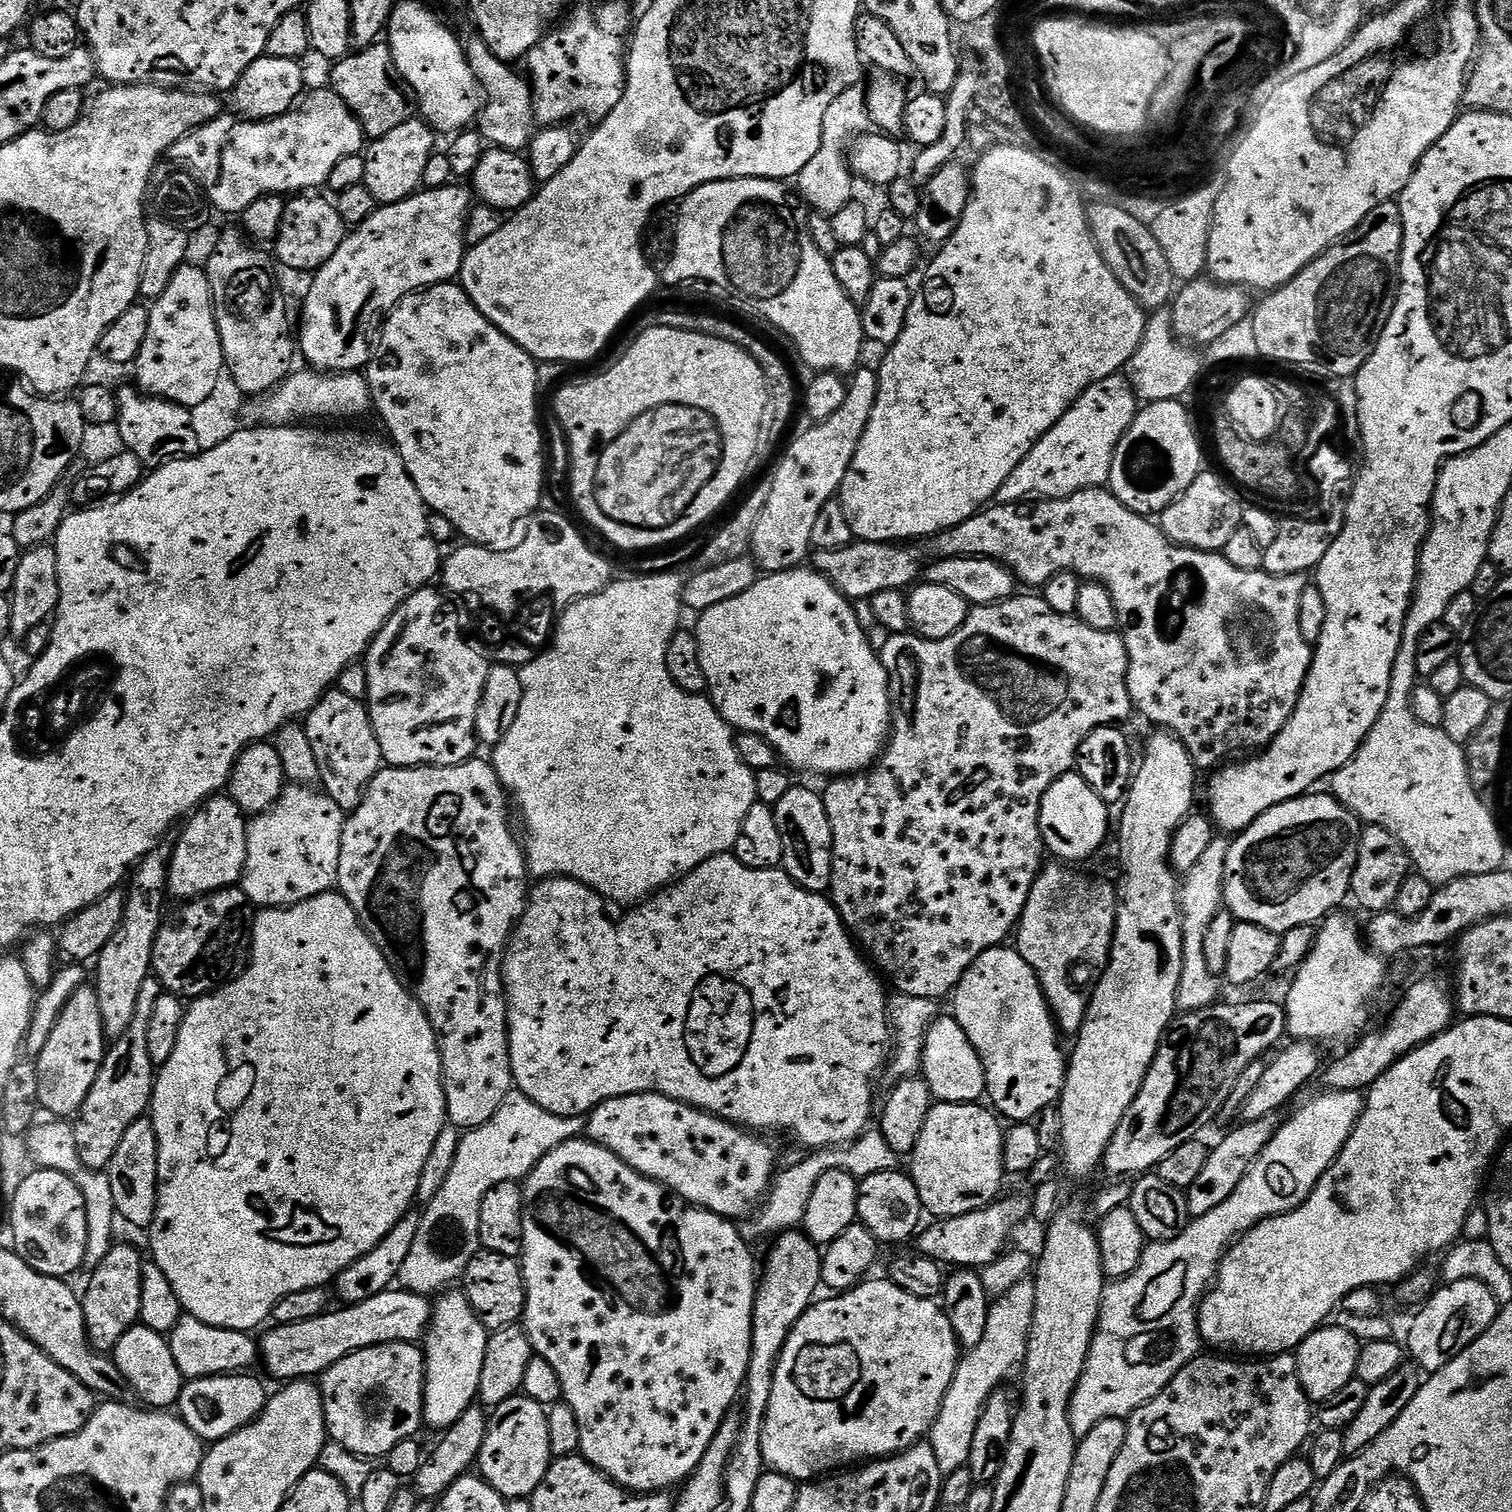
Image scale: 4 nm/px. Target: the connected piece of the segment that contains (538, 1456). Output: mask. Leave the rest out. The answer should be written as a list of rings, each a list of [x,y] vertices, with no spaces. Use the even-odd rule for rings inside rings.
[[[517,1394],[495,1408],[482,1442],[478,1472],[499,1496],[507,1501],[531,1497],[542,1478],[546,1478],[546,1470],[552,1465],[553,1459],[545,1405],[534,1402],[526,1395]]]

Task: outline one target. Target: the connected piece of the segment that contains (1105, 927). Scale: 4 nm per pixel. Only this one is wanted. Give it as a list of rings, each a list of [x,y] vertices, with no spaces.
[[[1051,863],[1036,876],[1014,942],[1019,955],[1034,970],[1059,1031],[1074,1036],[1080,1031],[1093,991],[1108,964],[1116,932],[1117,887],[1084,878],[1063,863]]]

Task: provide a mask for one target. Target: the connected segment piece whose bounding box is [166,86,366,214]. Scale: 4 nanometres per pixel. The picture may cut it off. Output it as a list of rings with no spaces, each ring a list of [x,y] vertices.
[[[324,86],[317,92],[311,92],[295,108],[273,120],[242,120],[232,114],[221,114],[216,120],[206,122],[174,142],[174,146],[170,146],[166,154],[167,159],[177,166],[183,166],[200,181],[208,203],[217,213],[242,214],[264,196],[308,194],[313,190],[323,189],[334,166],[338,166],[342,158],[359,156],[365,151],[366,137],[356,115],[331,87]]]

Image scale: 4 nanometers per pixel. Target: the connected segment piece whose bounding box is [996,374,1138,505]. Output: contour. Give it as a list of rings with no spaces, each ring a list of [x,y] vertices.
[[[1123,374],[1102,378],[1102,382],[1087,388],[1072,403],[1070,410],[1062,414],[1060,421],[1037,442],[1034,450],[1018,462],[1014,474],[1002,482],[996,500],[1014,505],[1028,497],[1063,500],[1084,488],[1107,485],[1118,442],[1134,422],[1137,411],[1136,395]]]

